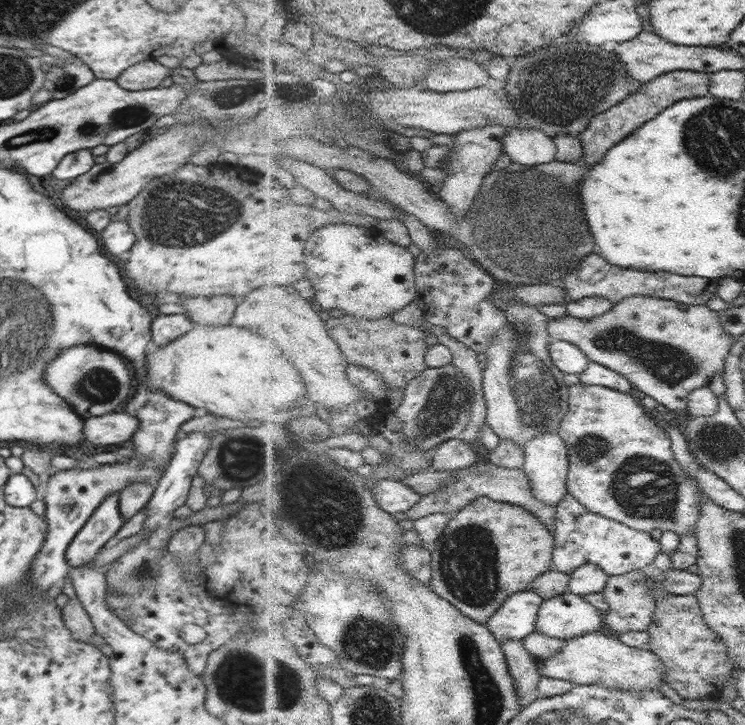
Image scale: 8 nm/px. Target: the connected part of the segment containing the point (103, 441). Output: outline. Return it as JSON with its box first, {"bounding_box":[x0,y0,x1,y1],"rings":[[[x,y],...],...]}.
{"bounding_box":[83,409,139,448],"rings":[[[123,409],[83,419],[83,435],[88,448],[96,444],[106,446],[107,444],[121,444],[133,436],[138,428],[139,422]]]}

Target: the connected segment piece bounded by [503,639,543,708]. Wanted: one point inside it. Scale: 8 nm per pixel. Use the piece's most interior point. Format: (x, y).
(525, 667)

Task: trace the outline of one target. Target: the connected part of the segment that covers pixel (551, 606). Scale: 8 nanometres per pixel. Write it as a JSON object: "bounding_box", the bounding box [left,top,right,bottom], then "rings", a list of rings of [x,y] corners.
{"bounding_box":[538,590,605,638],"rings":[[[570,590],[556,598],[545,599],[538,628],[554,638],[578,638],[585,632],[600,630],[605,615],[584,596]]]}

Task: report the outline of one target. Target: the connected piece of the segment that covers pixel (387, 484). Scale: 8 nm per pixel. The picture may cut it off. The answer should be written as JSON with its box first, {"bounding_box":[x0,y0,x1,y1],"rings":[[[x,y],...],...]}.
{"bounding_box":[374,478,423,514],"rings":[[[391,478],[377,481],[374,491],[381,506],[392,514],[408,512],[423,497],[404,481]]]}

